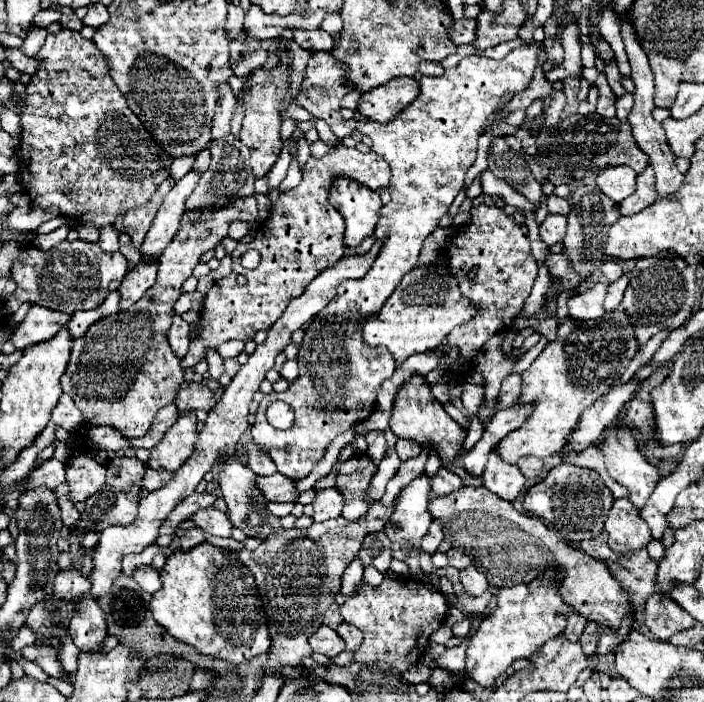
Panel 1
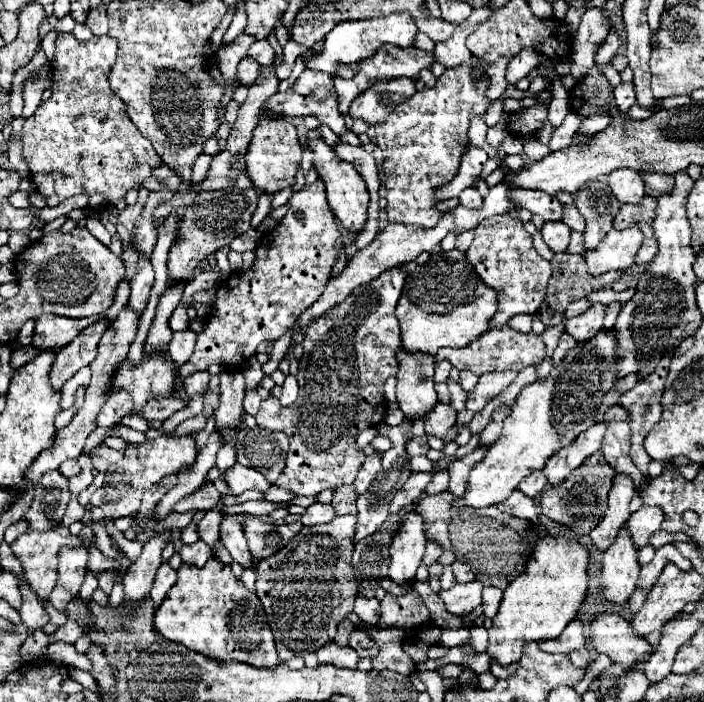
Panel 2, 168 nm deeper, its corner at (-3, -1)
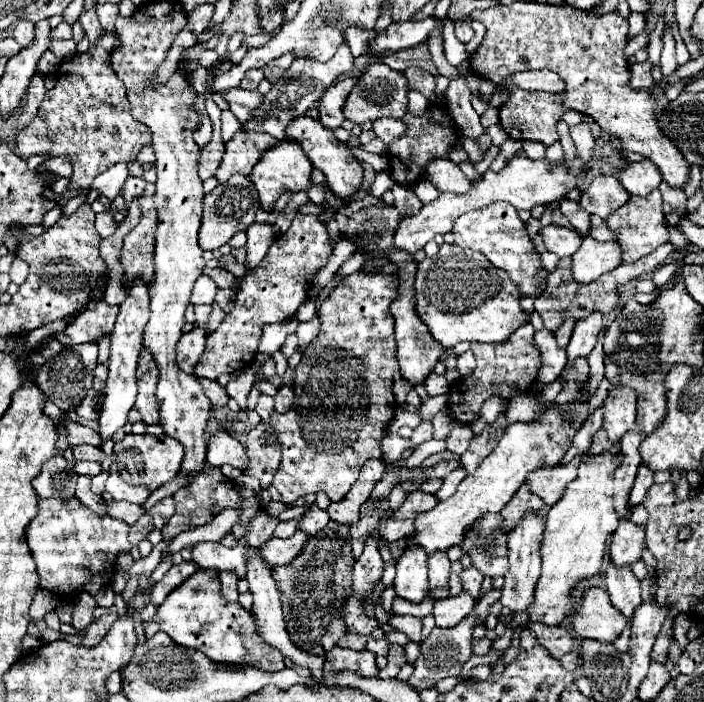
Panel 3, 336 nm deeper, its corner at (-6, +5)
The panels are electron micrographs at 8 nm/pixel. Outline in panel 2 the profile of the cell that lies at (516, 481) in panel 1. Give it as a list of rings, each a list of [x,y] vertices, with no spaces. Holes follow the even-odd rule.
[[[515,489],[503,503],[499,503],[497,509],[499,511],[505,511],[509,515],[527,519],[527,521],[533,523],[533,527],[539,525],[539,505],[537,505],[537,501],[531,499],[531,497],[527,497],[519,489]]]

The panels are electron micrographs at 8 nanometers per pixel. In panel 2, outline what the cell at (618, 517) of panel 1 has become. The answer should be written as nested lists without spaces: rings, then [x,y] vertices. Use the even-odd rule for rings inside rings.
[[[623,525],[613,545],[603,553],[603,593],[609,601],[623,605],[637,587],[639,549],[635,547],[627,525]]]

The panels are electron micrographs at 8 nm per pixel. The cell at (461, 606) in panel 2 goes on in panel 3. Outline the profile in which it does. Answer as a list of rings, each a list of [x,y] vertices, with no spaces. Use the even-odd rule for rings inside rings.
[[[462,591],[456,597],[448,597],[446,601],[436,601],[434,613],[432,613],[434,619],[436,619],[436,625],[442,627],[442,629],[458,625],[470,613],[474,603],[476,601],[466,591]]]

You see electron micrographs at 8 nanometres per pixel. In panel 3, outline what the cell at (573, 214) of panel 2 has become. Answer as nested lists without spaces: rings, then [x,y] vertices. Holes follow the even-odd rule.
[[[592,217],[590,237],[594,237],[596,241],[618,241],[616,233],[612,233],[612,229],[608,229],[606,221],[602,221],[600,217]]]

